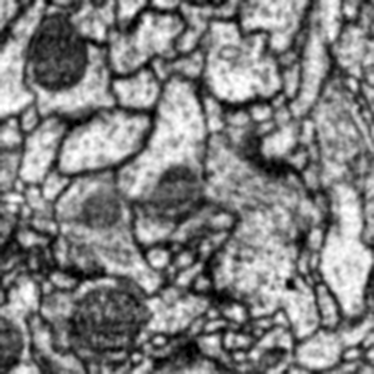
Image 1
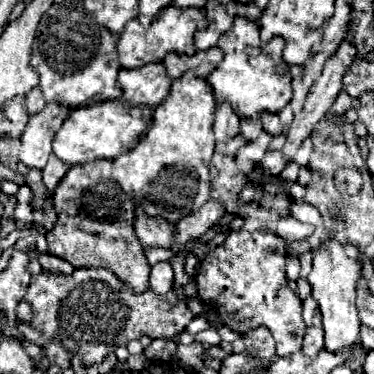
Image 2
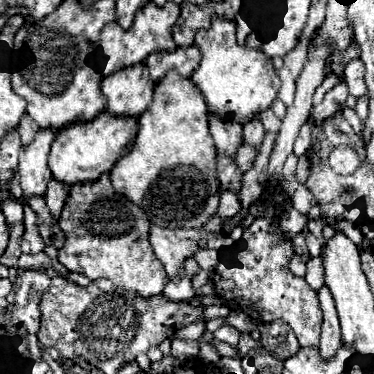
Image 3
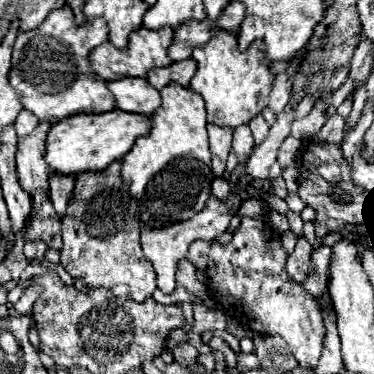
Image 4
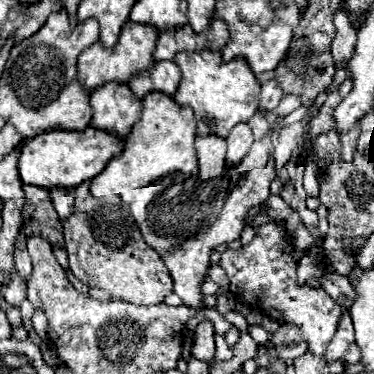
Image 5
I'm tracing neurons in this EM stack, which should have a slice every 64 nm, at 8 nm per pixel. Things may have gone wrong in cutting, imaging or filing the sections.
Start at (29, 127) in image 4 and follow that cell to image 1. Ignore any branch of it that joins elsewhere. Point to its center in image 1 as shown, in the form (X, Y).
(29, 121)

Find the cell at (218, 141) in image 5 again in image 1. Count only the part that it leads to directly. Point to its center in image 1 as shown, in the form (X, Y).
(215, 111)

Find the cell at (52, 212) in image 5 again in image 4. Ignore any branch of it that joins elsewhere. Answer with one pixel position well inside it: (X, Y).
(43, 222)

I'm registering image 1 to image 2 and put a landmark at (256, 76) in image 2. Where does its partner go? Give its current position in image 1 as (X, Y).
(240, 76)

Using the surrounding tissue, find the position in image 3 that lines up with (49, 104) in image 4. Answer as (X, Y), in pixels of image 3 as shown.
(48, 115)

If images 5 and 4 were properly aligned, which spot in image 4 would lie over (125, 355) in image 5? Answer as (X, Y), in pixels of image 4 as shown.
(109, 352)

